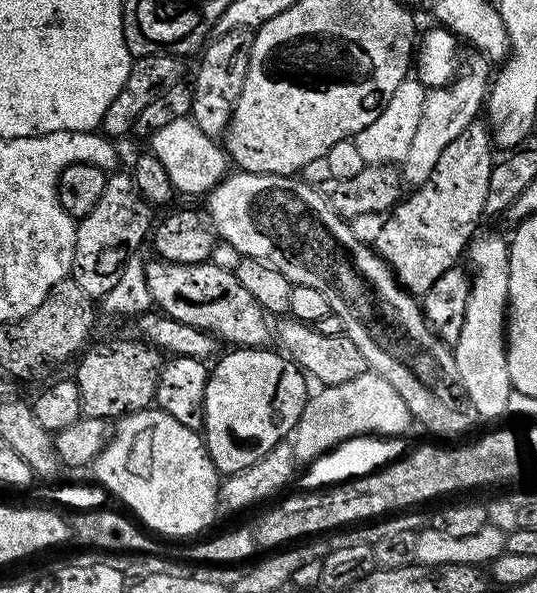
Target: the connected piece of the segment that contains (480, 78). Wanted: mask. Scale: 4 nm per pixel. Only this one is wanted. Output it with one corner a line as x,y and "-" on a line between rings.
473,56
475,57
470,59
469,66
466,69
464,66
448,85
426,92
419,127
411,138
411,147
399,167
406,186
422,185
431,175
431,171
435,171
435,163
439,163
439,155
443,155
447,143
451,143
451,139
456,139
459,131
466,129
472,121
478,120
491,84
491,65
484,56

